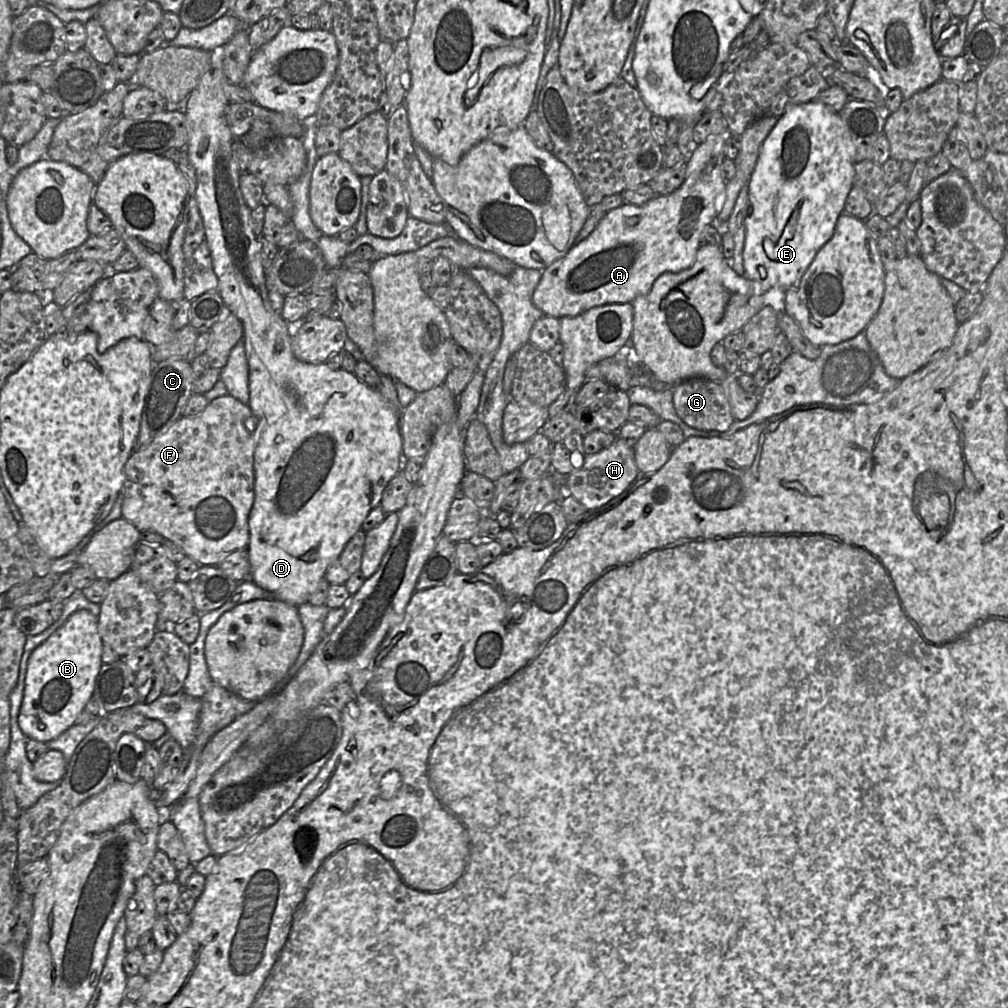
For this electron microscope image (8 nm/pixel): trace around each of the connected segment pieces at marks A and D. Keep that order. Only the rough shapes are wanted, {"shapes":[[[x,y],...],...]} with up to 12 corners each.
{"shapes":[[[726,136],[685,180],[606,212],[544,268],[560,319],[631,303],[696,259],[725,200]],[[187,97],[195,198],[259,421],[249,579],[299,606],[400,471],[400,417],[294,356],[225,118]]]}

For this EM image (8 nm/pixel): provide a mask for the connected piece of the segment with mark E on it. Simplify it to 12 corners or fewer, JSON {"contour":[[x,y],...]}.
{"contour":[[787,104],[748,182],[744,278],[795,287],[855,175],[840,115]]}

